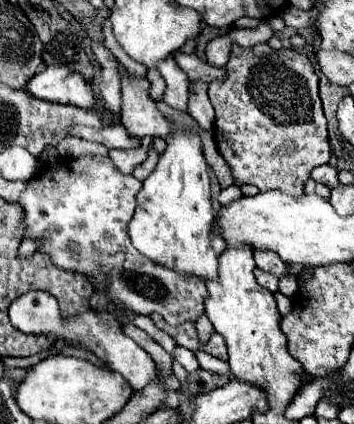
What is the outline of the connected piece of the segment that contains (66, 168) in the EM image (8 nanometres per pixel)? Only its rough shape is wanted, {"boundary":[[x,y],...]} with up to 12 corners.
{"boundary":[[107,155],[33,177],[25,237],[57,267],[171,327],[205,283],[139,255],[141,181]]}

